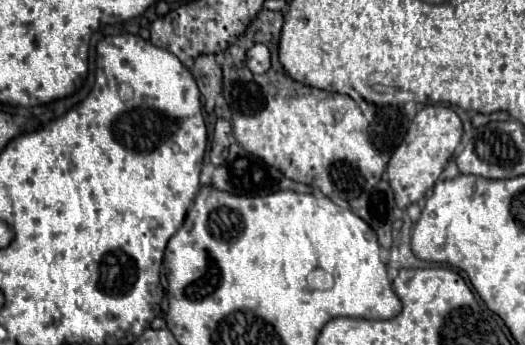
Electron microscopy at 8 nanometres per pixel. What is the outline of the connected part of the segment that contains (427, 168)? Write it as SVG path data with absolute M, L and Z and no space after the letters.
M425 106L417 116L413 118L403 142L393 152L389 164L387 164L387 176L389 184L395 194L395 204L399 208L407 208L413 202L419 202L425 192L437 182L441 176L445 164L453 156L455 148L459 146L463 136L461 118L455 114L455 110L447 106Z

